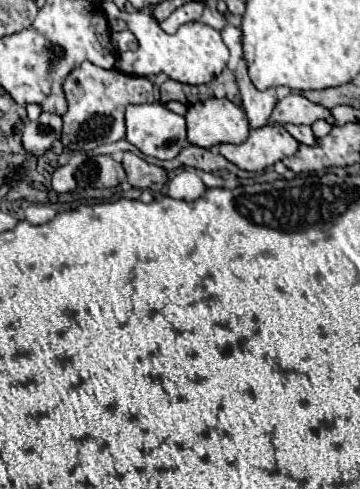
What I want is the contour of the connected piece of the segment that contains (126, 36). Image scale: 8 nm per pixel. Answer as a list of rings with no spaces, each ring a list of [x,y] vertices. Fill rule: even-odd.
[[[119,31],[119,33],[111,33],[111,41],[117,47],[117,51],[129,51],[133,47],[137,47],[137,39],[133,37],[131,31]]]

